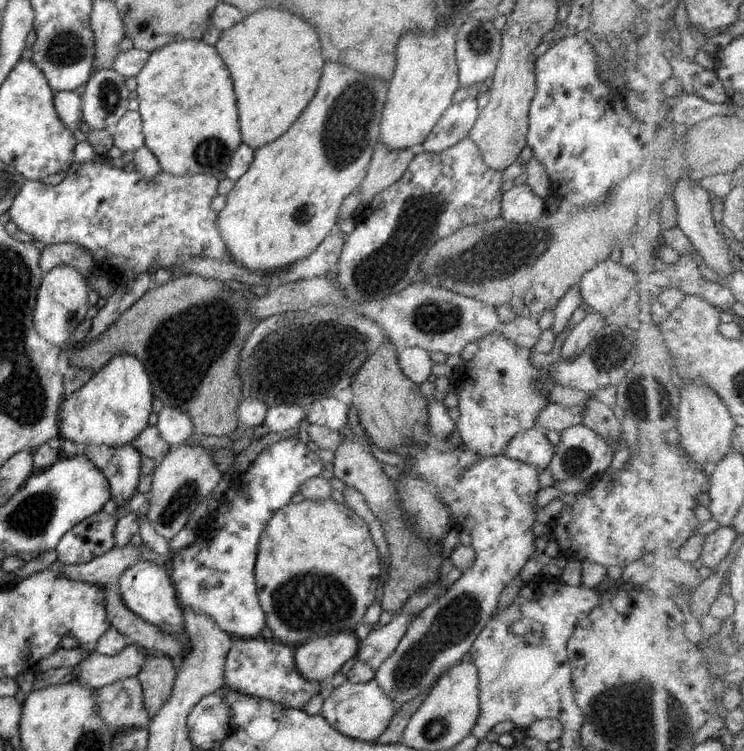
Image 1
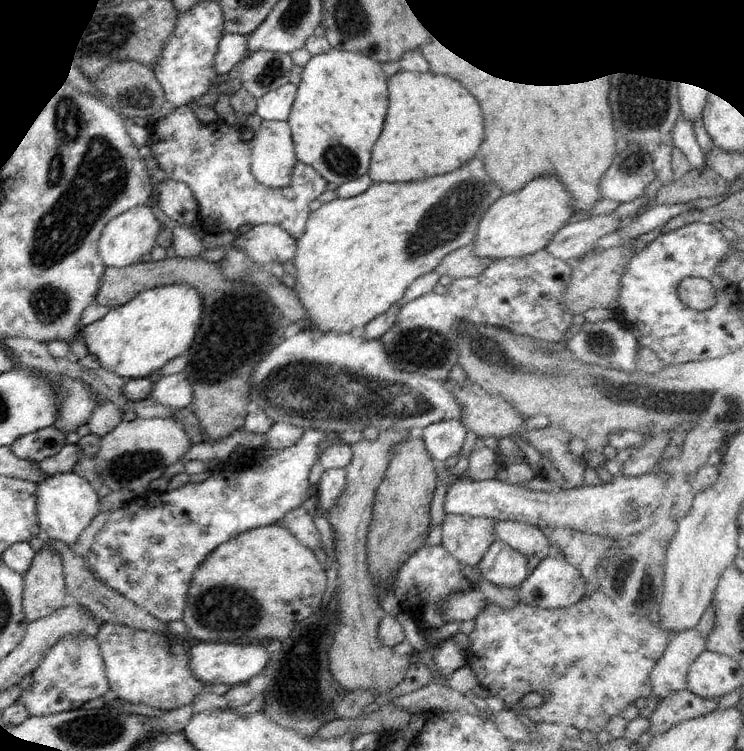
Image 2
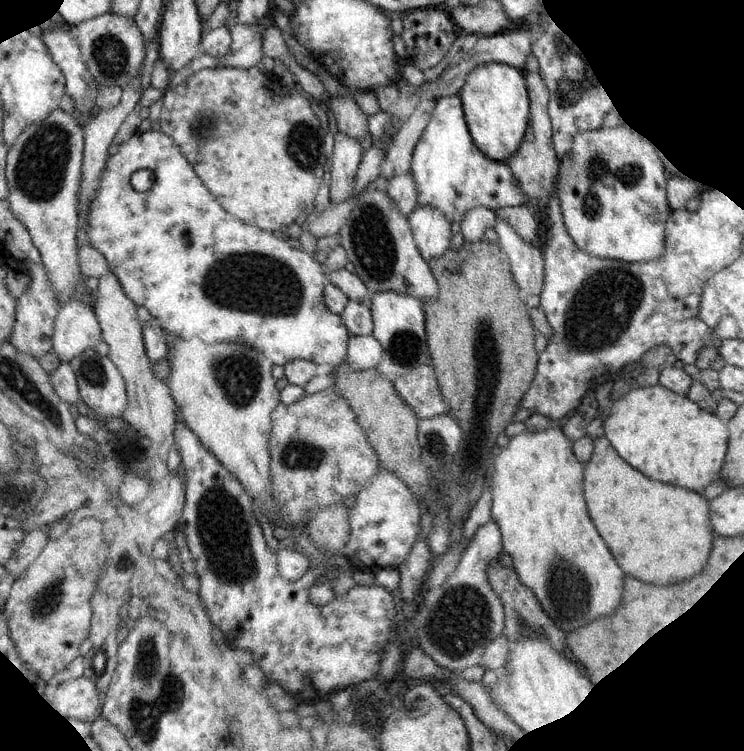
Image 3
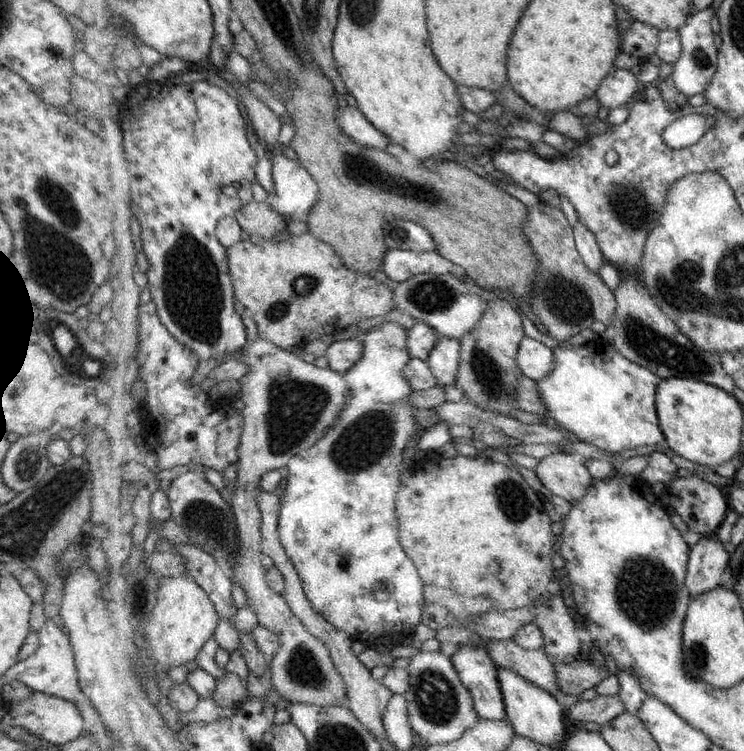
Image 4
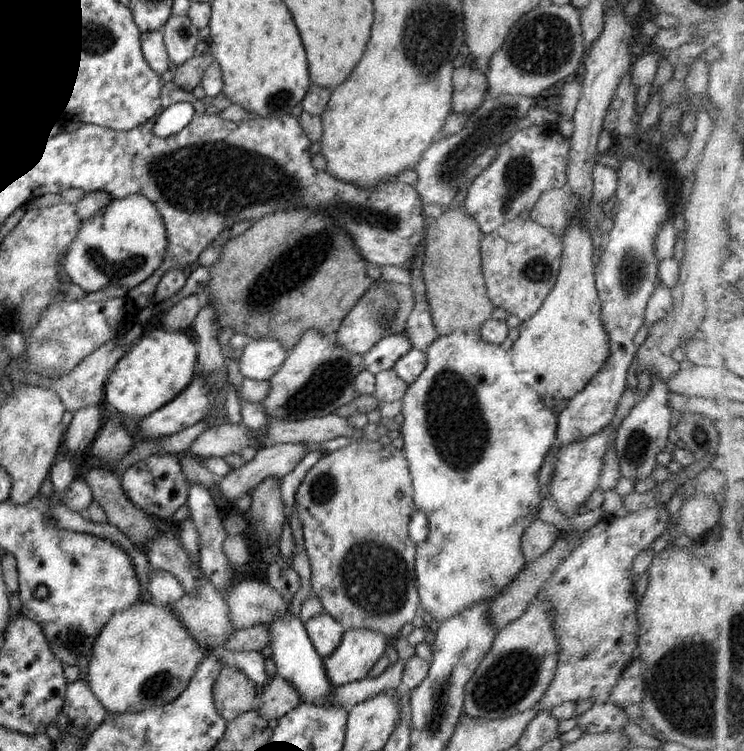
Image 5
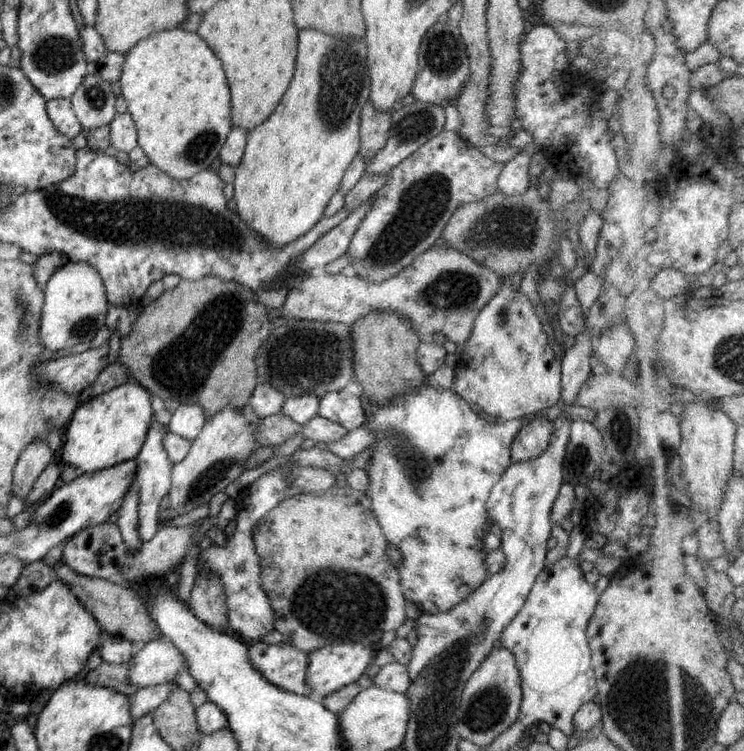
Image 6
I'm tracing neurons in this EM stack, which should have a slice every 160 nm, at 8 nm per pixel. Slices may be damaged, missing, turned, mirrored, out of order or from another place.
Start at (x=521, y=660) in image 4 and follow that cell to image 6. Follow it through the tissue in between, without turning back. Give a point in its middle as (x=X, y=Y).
(x=217, y=750)

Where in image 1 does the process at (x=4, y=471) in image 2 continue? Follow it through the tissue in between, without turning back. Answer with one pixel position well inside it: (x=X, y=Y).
(x=104, y=570)

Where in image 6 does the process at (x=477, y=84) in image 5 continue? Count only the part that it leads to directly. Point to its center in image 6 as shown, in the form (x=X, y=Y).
(x=374, y=126)

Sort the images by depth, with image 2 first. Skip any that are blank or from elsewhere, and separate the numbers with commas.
2, 1, 6, 5, 3, 4

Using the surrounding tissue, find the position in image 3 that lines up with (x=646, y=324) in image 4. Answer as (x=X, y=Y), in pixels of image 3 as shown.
(x=533, y=206)

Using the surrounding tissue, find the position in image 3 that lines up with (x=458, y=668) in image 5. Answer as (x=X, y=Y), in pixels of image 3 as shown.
(x=89, y=130)

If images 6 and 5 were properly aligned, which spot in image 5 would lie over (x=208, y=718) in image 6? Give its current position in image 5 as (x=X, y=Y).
(x=257, y=678)

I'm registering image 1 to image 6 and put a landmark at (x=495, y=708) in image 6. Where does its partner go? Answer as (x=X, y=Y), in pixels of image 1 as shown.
(x=460, y=709)

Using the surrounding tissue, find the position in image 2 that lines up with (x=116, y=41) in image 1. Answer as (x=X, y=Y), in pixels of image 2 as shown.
(x=307, y=13)

